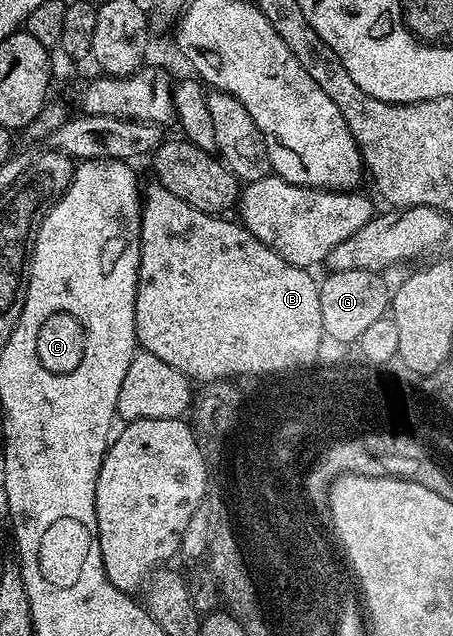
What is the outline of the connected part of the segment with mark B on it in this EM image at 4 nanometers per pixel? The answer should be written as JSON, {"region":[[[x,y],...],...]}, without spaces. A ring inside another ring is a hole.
{"region":[[[159,184],[145,187],[142,195],[142,219],[140,220],[140,264],[138,265],[138,287],[136,288],[136,304],[134,305],[134,327],[138,337],[138,346],[145,353],[160,356],[164,364],[172,364],[181,374],[191,380],[230,380],[233,374],[267,374],[273,376],[287,372],[298,372],[303,368],[315,365],[318,353],[322,350],[324,335],[320,320],[320,292],[319,283],[309,269],[288,264],[288,260],[281,258],[272,248],[260,244],[256,236],[247,232],[245,226],[237,221],[229,222],[229,217],[215,216],[198,211],[192,205],[180,200]]]}

